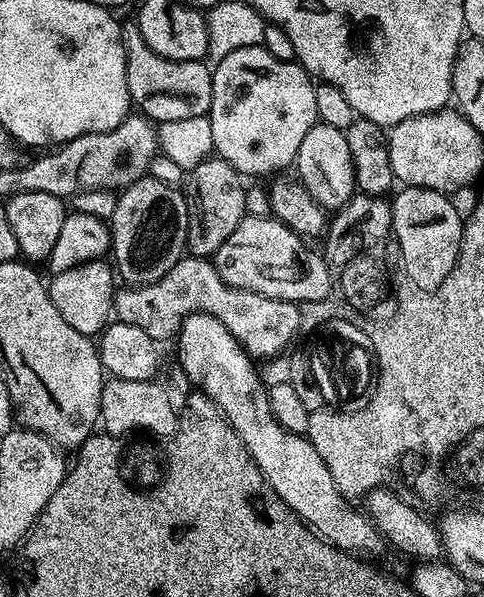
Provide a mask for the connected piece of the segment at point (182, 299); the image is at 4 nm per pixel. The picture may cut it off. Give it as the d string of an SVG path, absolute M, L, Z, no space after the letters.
M183 257L171 268L170 272L158 281L139 286L125 287L119 295L115 295L112 308L115 317L121 323L141 326L157 342L172 337L179 331L181 322L191 313L193 299L191 288L208 286L219 279L215 265L207 257Z

